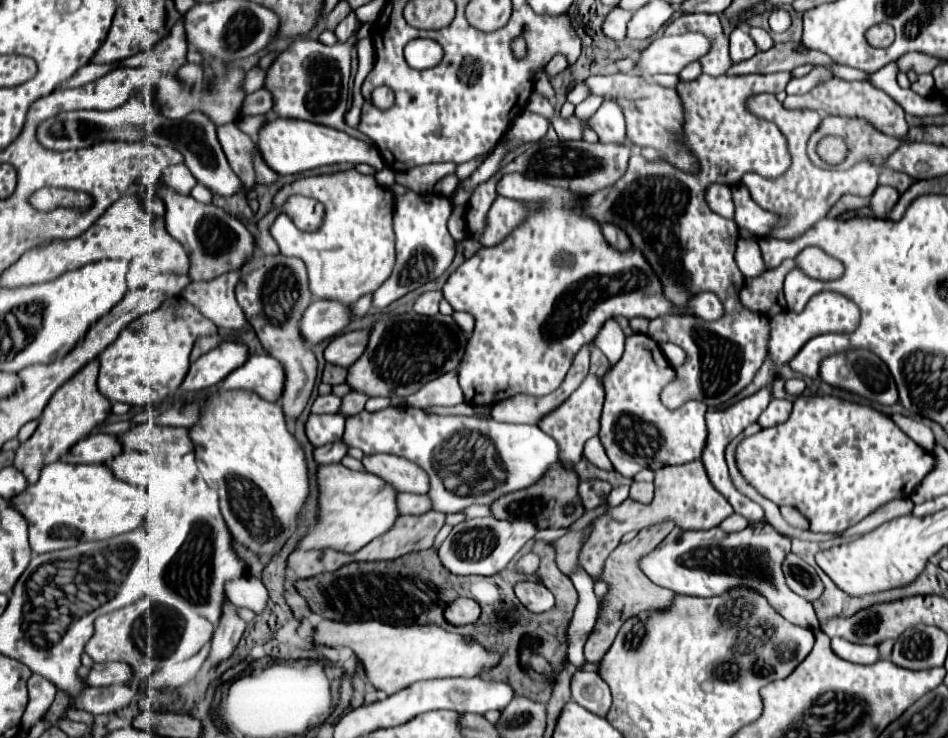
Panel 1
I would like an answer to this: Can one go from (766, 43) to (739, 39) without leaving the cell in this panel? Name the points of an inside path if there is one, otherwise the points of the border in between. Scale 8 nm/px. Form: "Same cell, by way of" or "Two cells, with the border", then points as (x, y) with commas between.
Two cells, with the border (748, 27), (750, 36), (752, 37), (752, 40), (754, 40), (754, 44), (756, 44), (759, 51)

